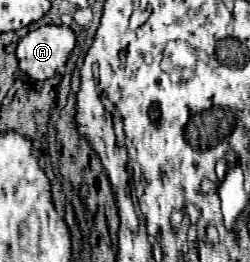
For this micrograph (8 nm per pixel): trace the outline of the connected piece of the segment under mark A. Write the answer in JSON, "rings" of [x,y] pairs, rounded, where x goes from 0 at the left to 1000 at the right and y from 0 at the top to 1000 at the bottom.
{"rings":[[[172,95],[84,149],[68,179],[76,256],[124,302],[204,302],[260,256],[300,172],[308,141],[284,103]]]}

